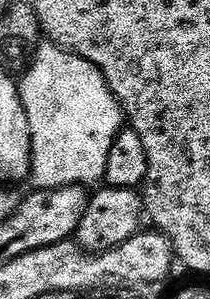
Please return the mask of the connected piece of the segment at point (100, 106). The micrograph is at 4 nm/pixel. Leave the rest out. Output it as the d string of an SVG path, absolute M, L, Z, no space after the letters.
M44 43L35 50L18 88L32 136L31 184L36 189L99 186L104 181L110 147L126 121L102 71L59 45Z

